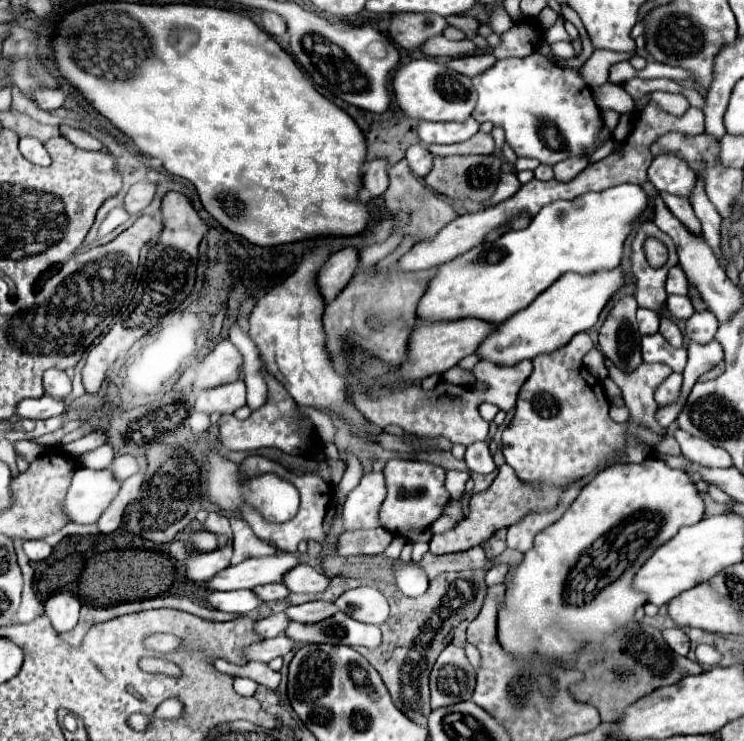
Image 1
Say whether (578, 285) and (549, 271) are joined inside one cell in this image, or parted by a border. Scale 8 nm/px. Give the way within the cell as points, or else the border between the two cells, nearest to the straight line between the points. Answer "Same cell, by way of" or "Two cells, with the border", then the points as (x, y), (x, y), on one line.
Two cells, with the border (536, 296), (547, 290), (556, 280), (559, 280), (568, 272), (589, 276), (590, 274), (602, 271)

